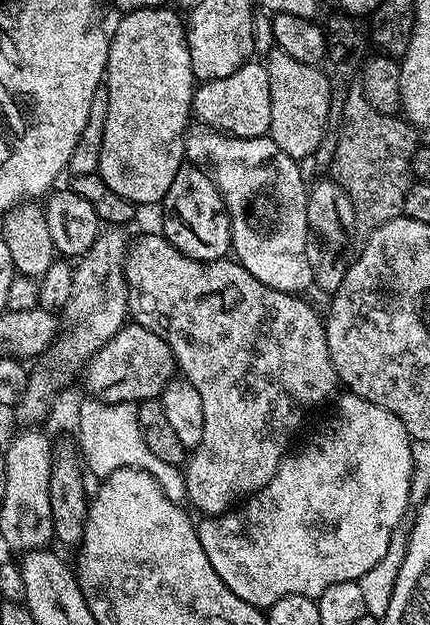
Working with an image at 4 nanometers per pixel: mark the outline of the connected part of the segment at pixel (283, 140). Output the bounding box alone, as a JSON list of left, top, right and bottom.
[266,50,330,162]

